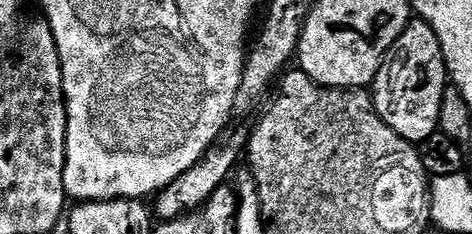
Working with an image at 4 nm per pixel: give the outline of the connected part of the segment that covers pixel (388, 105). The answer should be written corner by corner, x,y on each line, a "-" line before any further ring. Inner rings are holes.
413,19
384,56
375,81
370,86
378,115
391,129
410,142
426,140
437,132
445,89
449,88
448,64
444,61
438,35
425,21

